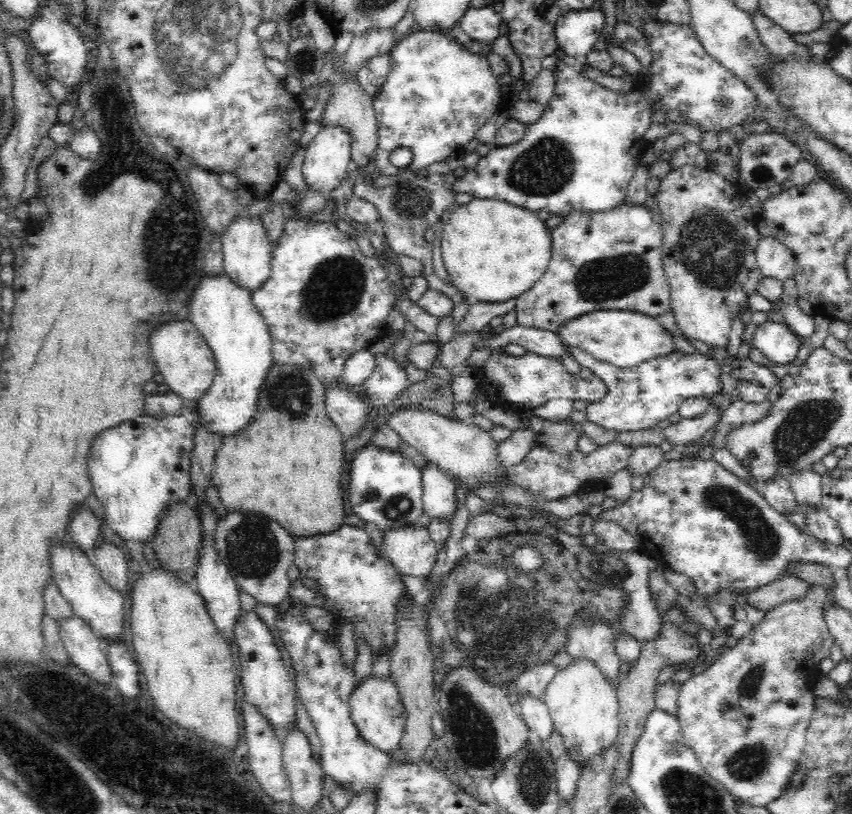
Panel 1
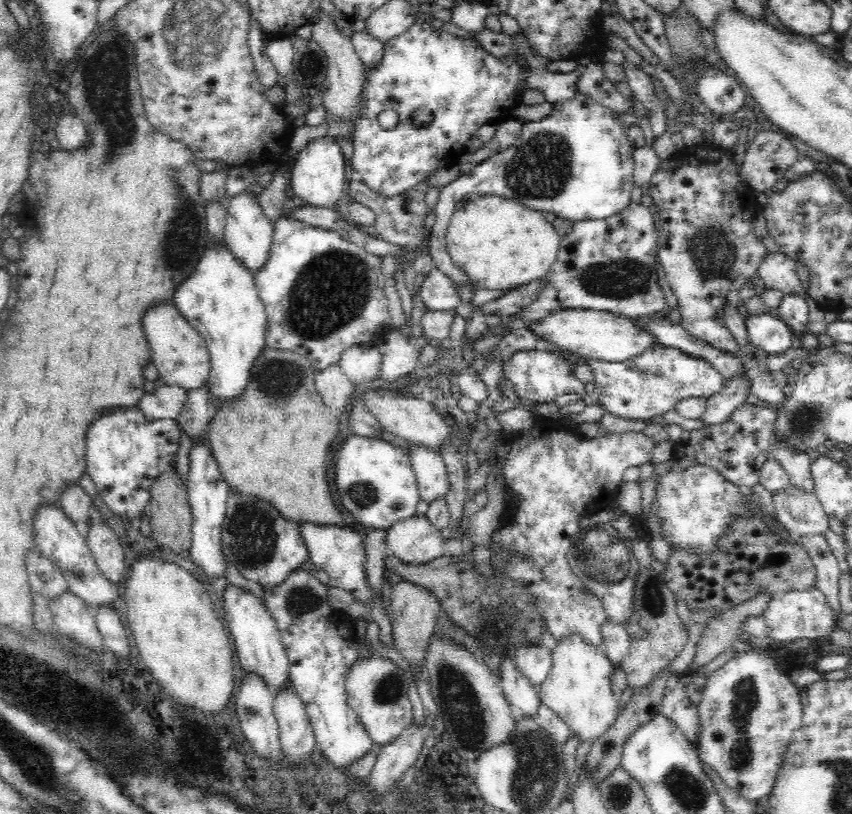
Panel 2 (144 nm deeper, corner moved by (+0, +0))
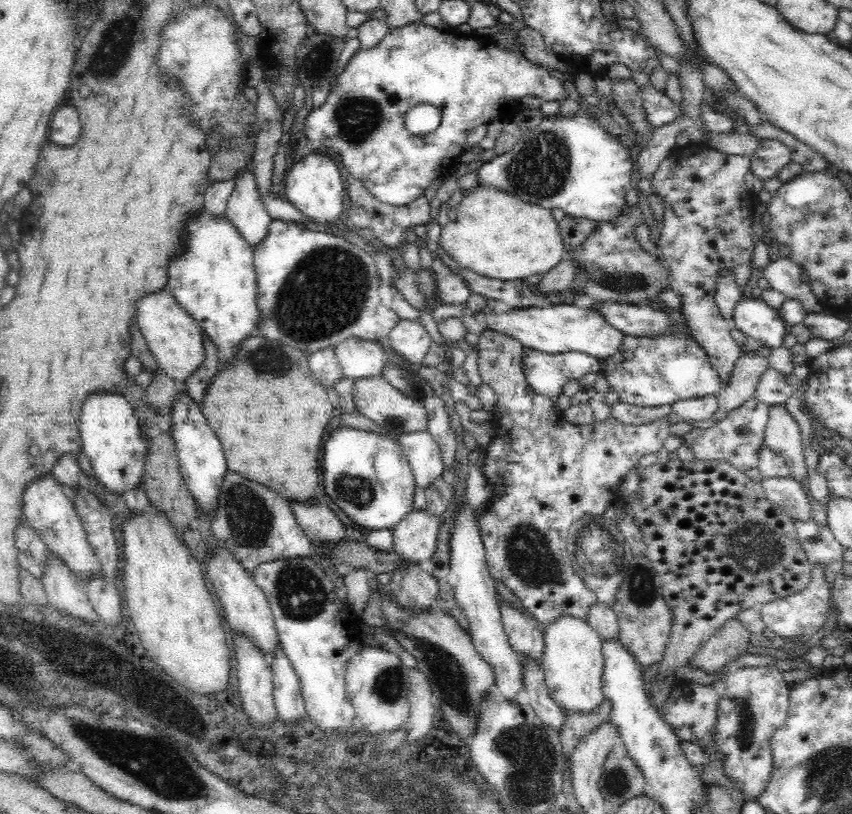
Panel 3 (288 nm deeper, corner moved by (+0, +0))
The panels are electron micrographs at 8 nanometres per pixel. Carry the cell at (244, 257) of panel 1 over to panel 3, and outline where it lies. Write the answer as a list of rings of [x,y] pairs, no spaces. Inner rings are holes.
[[[252,162],[238,172],[234,182],[236,188],[228,200],[226,216],[242,240],[246,240],[246,244],[254,250],[266,238],[264,234],[270,232],[270,224],[274,220],[268,216],[268,210],[260,198]]]

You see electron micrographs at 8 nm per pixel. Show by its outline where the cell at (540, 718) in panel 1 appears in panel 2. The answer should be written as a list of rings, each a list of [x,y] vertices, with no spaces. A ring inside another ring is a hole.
[[[506,656],[506,660],[502,660],[502,664],[498,666],[498,676],[502,678],[502,682],[500,682],[502,694],[510,706],[516,722],[522,722],[524,718],[536,720],[538,704],[542,700],[540,700],[538,690],[526,680],[526,676],[522,676],[516,670],[516,660]]]

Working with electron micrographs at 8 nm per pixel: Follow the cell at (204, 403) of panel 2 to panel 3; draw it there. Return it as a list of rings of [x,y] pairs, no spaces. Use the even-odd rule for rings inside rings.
[[[204,334],[204,348],[206,348],[206,360],[202,362],[202,366],[184,382],[184,394],[190,396],[192,402],[202,404],[204,396],[206,396],[206,388],[212,384],[212,378],[218,374],[220,364],[218,364],[218,356],[216,356],[216,348],[210,344],[210,340]]]

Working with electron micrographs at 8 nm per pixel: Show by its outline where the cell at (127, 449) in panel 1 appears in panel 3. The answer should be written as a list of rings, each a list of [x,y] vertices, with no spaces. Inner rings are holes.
[[[96,392],[94,396],[90,396],[90,400],[86,400],[86,404],[82,404],[82,414],[80,414],[80,424],[78,424],[78,428],[80,428],[80,438],[82,438],[82,452],[86,454],[86,458],[90,460],[90,464],[92,464],[92,468],[96,470],[94,474],[96,474],[96,478],[110,490],[110,492],[118,492],[118,494],[122,494],[122,492],[126,492],[128,488],[134,488],[136,484],[140,486],[140,482],[144,480],[144,472],[146,472],[146,456],[148,456],[148,440],[146,438],[142,438],[140,436],[140,428],[138,428],[138,424],[142,424],[142,422],[136,422],[136,408],[132,406],[132,400],[126,400],[124,396],[118,396],[118,394],[112,394],[112,392]]]

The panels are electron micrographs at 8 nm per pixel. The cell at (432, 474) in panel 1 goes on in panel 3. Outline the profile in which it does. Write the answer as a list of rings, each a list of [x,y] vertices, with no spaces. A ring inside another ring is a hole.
[[[428,432],[400,434],[398,444],[414,470],[414,480],[418,488],[426,490],[438,476],[444,474],[442,452],[436,446],[434,436],[430,436]]]

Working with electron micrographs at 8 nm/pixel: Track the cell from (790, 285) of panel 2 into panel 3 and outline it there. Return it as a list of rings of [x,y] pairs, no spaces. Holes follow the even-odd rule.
[[[780,258],[770,262],[764,270],[764,276],[772,290],[778,290],[788,296],[788,300],[800,300],[808,314],[822,314],[824,308],[812,292],[812,286],[802,280],[802,268],[790,258]]]

